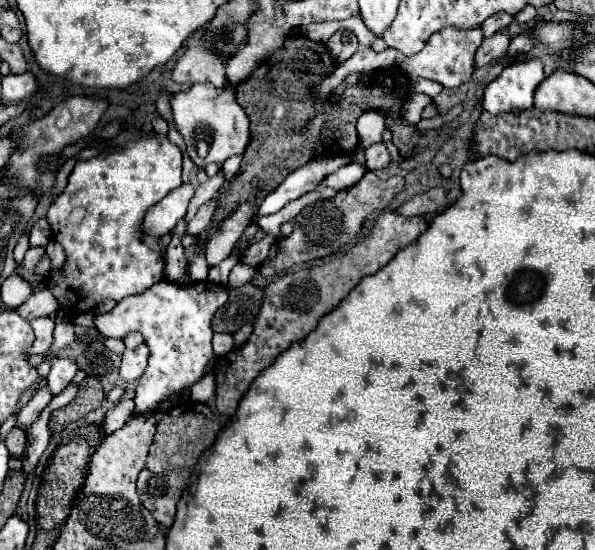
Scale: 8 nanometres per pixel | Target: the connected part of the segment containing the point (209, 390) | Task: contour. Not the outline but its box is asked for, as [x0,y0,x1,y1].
[190,372,216,402]

